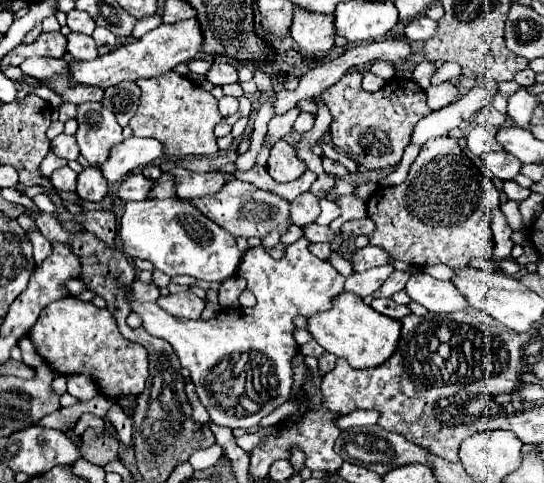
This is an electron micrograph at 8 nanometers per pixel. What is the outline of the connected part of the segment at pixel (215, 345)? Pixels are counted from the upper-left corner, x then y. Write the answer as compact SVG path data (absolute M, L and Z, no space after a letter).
M299 238L297 242L285 246L283 258L275 260L269 256L269 252L263 246L249 248L243 252L239 274L247 280L247 288L255 294L257 304L253 308L235 308L235 310L221 310L217 318L211 320L183 320L167 314L163 308L157 306L157 302L137 302L137 298L129 292L129 304L131 312L139 314L143 320L143 328L157 336L167 340L181 366L191 372L191 382L195 384L195 394L199 402L209 412L209 422L217 426L227 428L253 428L257 422L279 408L283 402L287 402L291 394L291 356L299 352L297 342L293 340L293 318L295 316L311 316L321 310L331 308L331 300L343 292L345 276L341 276L327 260L315 258L307 250L307 240Z

